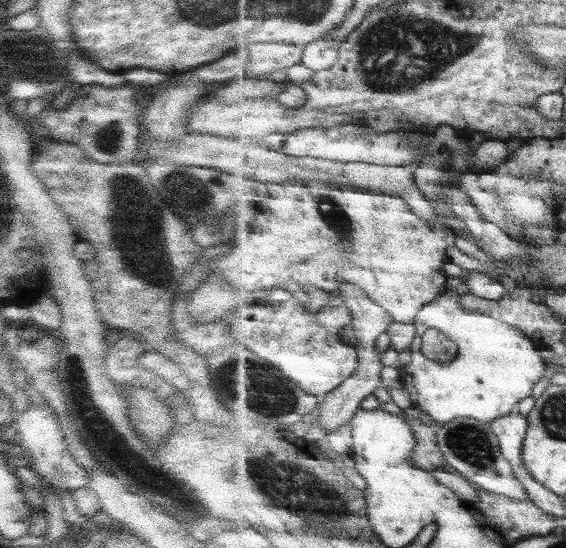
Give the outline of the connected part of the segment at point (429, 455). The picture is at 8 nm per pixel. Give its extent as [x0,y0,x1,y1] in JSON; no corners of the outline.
[400,411,451,471]

